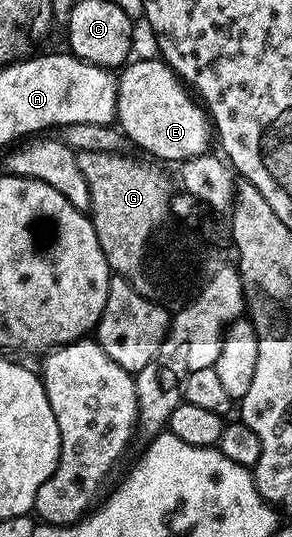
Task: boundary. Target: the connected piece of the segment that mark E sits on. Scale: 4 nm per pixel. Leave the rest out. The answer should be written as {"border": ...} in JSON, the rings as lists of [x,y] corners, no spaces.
{"border":[[[160,57],[154,59],[138,59],[127,62],[118,75],[118,96],[116,97],[116,123],[123,136],[130,139],[147,156],[155,160],[167,159],[173,165],[181,165],[186,159],[197,155],[205,155],[212,147],[212,123],[199,100],[188,90],[185,83],[179,79]]]}

